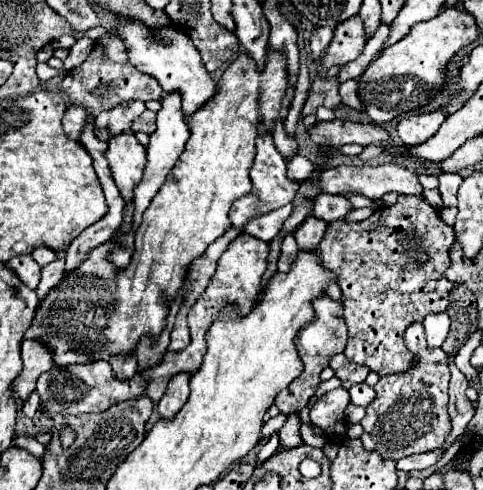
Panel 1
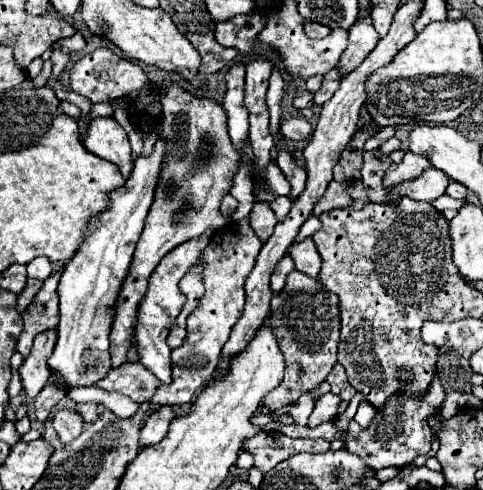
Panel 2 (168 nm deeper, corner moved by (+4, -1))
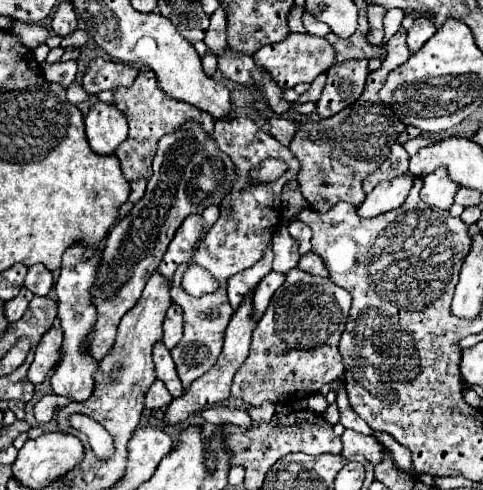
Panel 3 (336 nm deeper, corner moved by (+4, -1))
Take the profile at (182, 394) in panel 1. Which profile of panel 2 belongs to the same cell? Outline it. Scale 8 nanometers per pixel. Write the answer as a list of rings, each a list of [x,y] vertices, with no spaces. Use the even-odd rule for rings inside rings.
[[[162,405],[158,411],[154,411],[144,427],[142,427],[142,433],[140,433],[140,447],[146,447],[146,445],[156,445],[160,443],[160,439],[164,439],[164,435],[168,433],[168,427],[170,427],[170,421],[174,419],[174,411],[172,411],[172,405]]]

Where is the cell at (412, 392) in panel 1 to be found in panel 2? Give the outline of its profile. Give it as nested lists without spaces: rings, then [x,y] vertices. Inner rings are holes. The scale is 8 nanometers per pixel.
[[[434,375],[428,393],[422,397],[408,397],[404,393],[396,393],[392,395],[386,405],[382,409],[376,411],[376,417],[372,419],[368,429],[362,429],[354,419],[348,425],[348,437],[346,437],[346,449],[354,455],[358,455],[368,467],[372,467],[374,471],[384,469],[384,467],[404,467],[408,463],[414,461],[414,457],[418,455],[426,455],[430,451],[430,443],[432,443],[432,429],[428,425],[428,417],[432,417],[432,413],[436,413],[440,409],[440,405],[444,403],[444,387],[438,379],[438,375]]]

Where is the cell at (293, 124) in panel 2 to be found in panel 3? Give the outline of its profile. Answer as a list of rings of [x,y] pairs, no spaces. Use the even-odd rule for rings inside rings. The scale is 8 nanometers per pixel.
[[[272,117],[272,119],[268,119],[268,125],[272,129],[272,137],[278,139],[284,147],[288,147],[290,139],[292,139],[292,135],[296,131],[296,123],[288,121],[286,117]]]

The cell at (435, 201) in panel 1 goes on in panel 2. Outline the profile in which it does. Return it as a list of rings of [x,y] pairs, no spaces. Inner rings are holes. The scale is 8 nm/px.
[[[447,194],[440,196],[439,198],[430,202],[430,204],[437,210],[442,212],[445,209],[459,210],[464,201],[457,200],[449,197]]]

